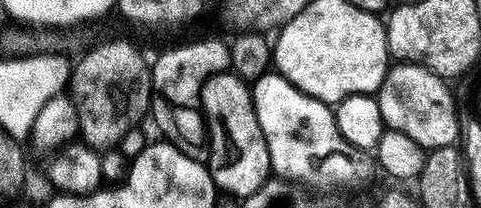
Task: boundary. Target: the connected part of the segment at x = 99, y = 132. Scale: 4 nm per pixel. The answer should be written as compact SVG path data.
M114 39L111 43L98 43L91 51L86 51L73 64L68 82L68 94L78 110L78 135L81 142L95 149L114 149L128 130L139 126L138 119L147 118L150 109L150 69L151 64L130 43Z

